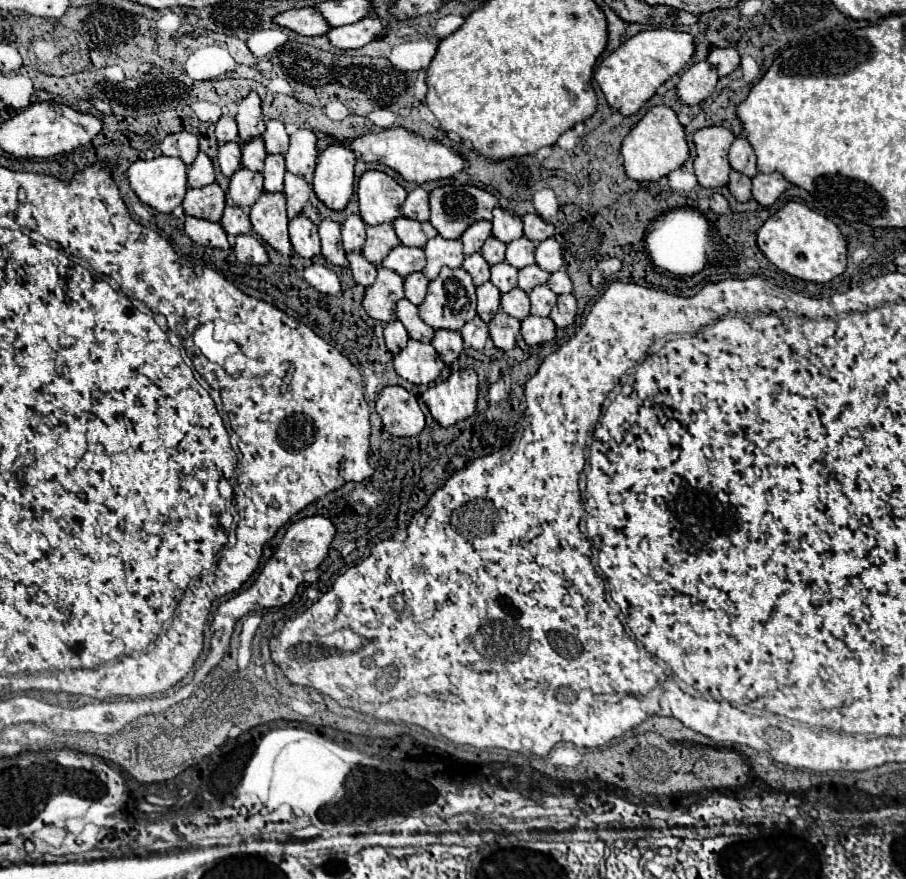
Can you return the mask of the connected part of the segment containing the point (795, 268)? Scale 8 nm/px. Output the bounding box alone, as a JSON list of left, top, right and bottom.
[757,202,847,282]

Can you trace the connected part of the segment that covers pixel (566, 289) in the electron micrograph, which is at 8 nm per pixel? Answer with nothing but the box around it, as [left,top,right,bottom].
[547,270,573,294]

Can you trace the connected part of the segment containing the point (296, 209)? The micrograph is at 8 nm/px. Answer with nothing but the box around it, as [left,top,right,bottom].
[285,172,311,218]

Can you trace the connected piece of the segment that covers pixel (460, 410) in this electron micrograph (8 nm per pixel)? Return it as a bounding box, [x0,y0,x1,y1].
[421,368,477,426]

